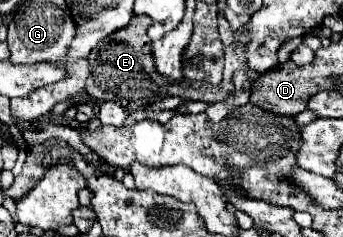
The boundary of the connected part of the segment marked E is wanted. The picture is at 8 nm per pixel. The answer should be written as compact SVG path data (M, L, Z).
M135 16L127 28L113 32L113 36L105 38L97 50L91 50L89 54L89 78L87 78L87 94L93 96L99 102L117 102L129 112L141 110L151 102L163 100L169 96L179 96L183 100L201 100L207 104L215 104L221 100L227 100L229 96L235 94L235 84L233 84L233 74L235 70L241 68L239 60L233 58L231 46L225 46L225 68L223 68L223 80L217 86L211 86L211 82L189 82L189 80L167 80L163 74L157 72L155 68L155 58L151 52L151 42L147 36L147 26L149 20L145 16Z

